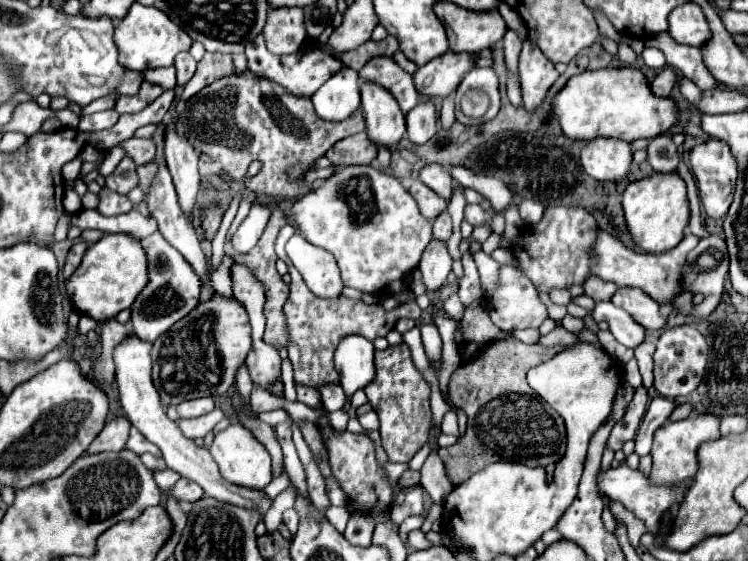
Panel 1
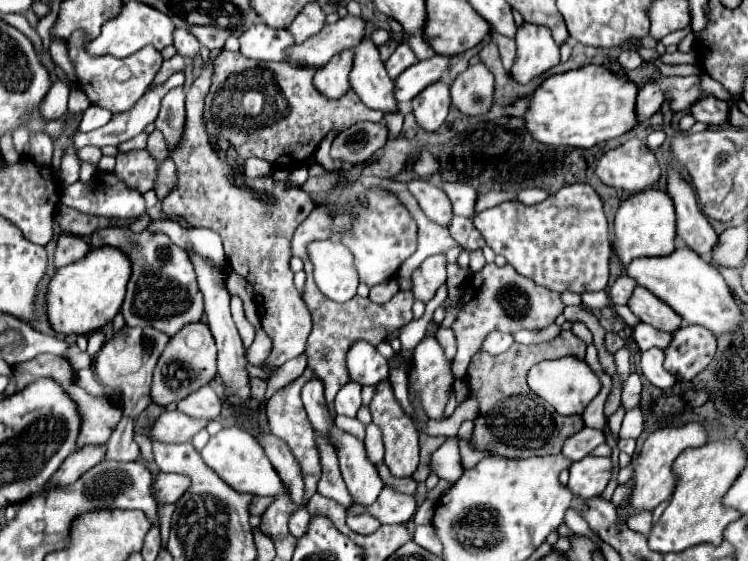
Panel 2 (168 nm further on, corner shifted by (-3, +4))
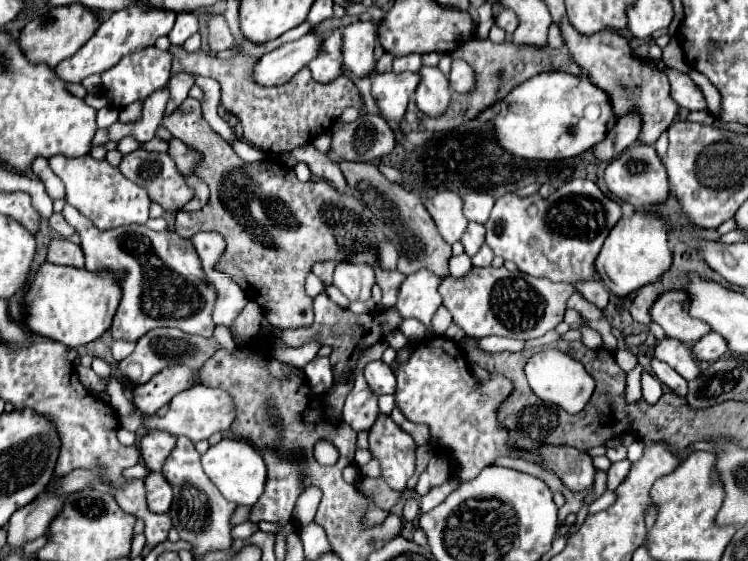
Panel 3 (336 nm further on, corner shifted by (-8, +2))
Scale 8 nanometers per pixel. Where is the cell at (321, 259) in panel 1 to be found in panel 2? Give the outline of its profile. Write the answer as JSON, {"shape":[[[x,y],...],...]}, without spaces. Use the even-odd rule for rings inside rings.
{"shape":[[[335,239],[307,243],[307,255],[313,263],[315,283],[323,295],[333,301],[347,301],[355,295],[359,277],[347,247]]]}

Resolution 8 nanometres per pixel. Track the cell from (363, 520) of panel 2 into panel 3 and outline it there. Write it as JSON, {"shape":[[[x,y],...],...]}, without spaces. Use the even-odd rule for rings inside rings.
{"shape":[[[368,499],[368,511],[366,511],[366,515],[364,515],[364,523],[366,525],[374,525],[374,523],[382,523],[384,521],[384,517],[388,515],[388,511],[382,511],[382,509],[378,509],[370,499]]]}

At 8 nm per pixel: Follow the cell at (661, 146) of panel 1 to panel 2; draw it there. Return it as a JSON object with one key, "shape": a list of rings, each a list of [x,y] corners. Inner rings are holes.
{"shape":[[[673,167],[667,169],[667,193],[673,197],[677,211],[677,235],[683,237],[693,251],[709,255],[717,241],[717,233],[707,217],[703,217],[691,183],[685,181],[685,177]]]}

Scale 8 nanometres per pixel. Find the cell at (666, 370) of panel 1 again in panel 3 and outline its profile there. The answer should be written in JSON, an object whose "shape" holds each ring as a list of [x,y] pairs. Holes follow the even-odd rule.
{"shape":[[[710,333],[710,335],[704,335],[698,343],[694,343],[692,355],[694,355],[696,361],[716,361],[726,351],[728,351],[726,339],[718,333]]]}

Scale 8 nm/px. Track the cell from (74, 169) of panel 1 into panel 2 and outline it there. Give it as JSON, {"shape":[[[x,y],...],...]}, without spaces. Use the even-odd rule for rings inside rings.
{"shape":[[[83,147],[77,151],[77,157],[83,161],[83,163],[91,163],[93,167],[99,165],[99,159],[103,157],[101,155],[101,149],[99,147]]]}

